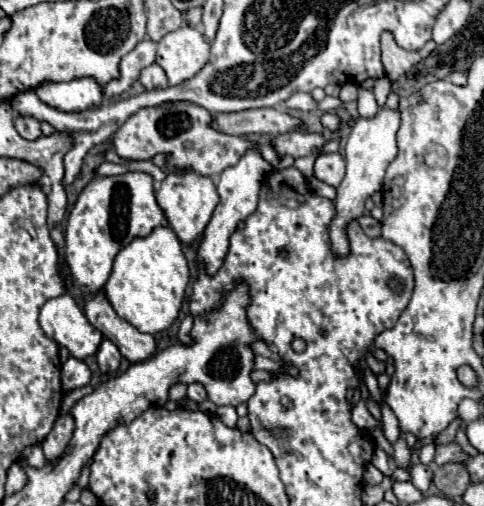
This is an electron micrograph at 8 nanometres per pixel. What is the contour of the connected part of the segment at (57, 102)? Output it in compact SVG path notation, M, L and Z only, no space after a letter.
M92 76L60 84L40 84L36 94L44 104L62 112L82 112L98 108L104 102L102 84L92 80Z

